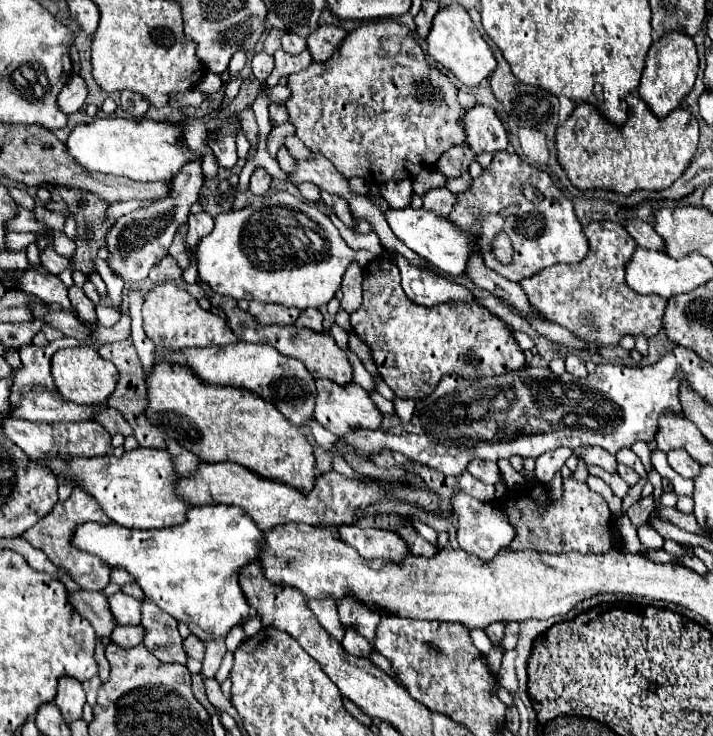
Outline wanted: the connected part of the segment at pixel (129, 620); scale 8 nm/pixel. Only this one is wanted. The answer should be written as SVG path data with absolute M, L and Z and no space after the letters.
M115 593L107 597L111 615L117 625L139 625L141 621L141 601L125 595L125 593Z

